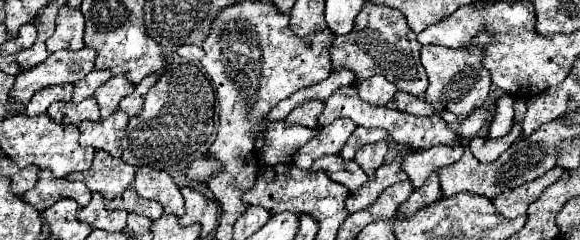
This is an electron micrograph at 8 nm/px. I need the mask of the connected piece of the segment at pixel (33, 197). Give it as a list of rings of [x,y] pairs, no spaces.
[[[41,170],[39,182],[31,192],[21,196],[25,202],[35,206],[39,212],[53,206],[61,198],[73,198],[81,208],[89,204],[91,192],[83,182],[71,182],[67,178],[55,178],[51,172]]]

